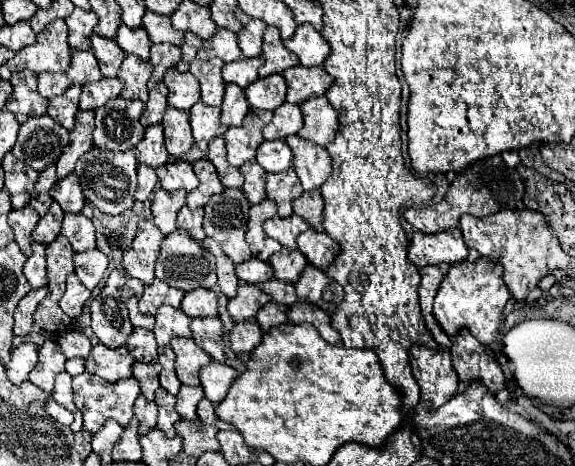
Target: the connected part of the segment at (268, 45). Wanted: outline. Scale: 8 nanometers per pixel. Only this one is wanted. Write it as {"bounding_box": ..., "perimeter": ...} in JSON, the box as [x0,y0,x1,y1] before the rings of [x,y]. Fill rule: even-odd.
{"bounding_box":[259,26,299,78],"perimeter":[[[267,26],[265,30],[263,56],[265,56],[265,64],[259,68],[261,78],[271,74],[283,74],[287,68],[293,68],[299,64],[297,56],[285,48],[279,28],[273,28],[273,26]]]}

